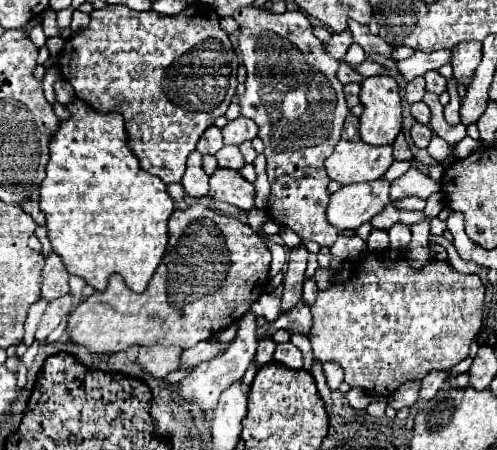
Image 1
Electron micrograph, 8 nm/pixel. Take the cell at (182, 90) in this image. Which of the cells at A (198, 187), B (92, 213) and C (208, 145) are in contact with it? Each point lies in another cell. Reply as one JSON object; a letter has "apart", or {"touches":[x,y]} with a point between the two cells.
{"A":{"touches":[186,163]},"B":{"touches":[126,137]},"C":{"touches":[202,135]}}

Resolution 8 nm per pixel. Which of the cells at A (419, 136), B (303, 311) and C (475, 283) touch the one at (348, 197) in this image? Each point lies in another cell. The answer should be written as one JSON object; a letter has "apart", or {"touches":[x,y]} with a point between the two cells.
{"A":"apart","B":"apart","C":"apart"}

